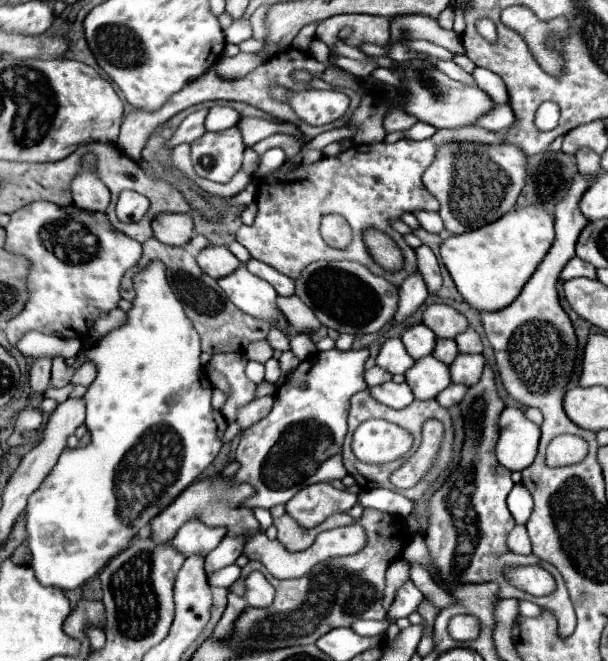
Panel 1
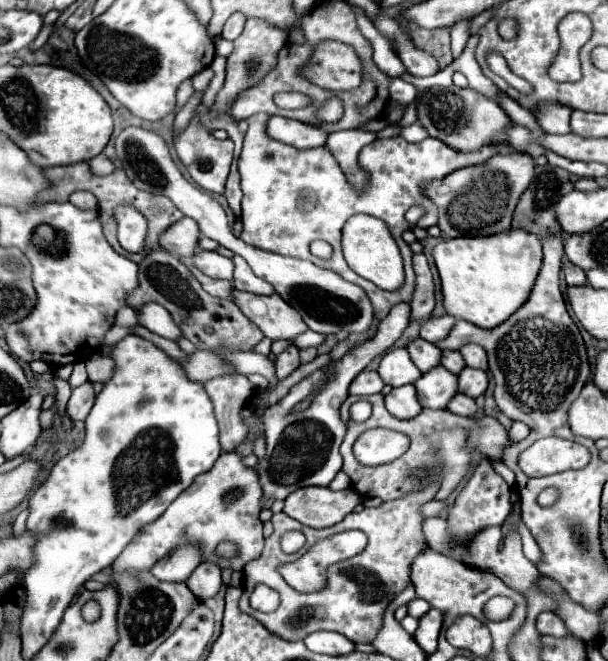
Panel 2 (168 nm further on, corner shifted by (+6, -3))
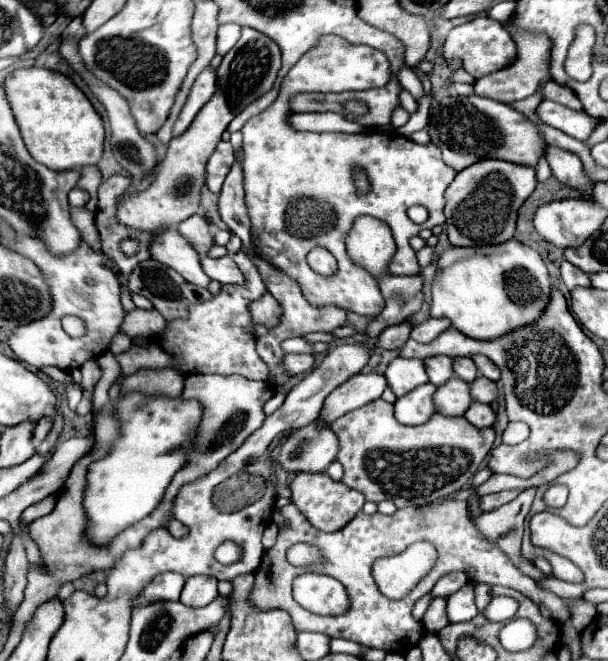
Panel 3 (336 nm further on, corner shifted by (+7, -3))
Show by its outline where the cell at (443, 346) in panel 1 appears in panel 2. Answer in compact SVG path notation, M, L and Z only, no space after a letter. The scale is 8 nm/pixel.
M446 349L442 351L442 363L440 363L444 369L448 369L450 373L458 375L462 369L464 369L464 359L458 351L452 351L452 349Z

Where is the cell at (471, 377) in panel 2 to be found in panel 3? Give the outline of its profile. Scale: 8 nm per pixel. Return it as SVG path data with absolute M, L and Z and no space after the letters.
M477 377L471 383L471 397L479 403L493 403L497 399L497 385L495 381L487 381L485 377Z

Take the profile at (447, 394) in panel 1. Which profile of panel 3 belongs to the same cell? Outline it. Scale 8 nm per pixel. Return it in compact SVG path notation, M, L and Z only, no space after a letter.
M473 403L469 407L469 411L465 413L465 419L469 423L473 423L475 427L493 427L493 423L495 423L495 411L491 409L491 405Z

